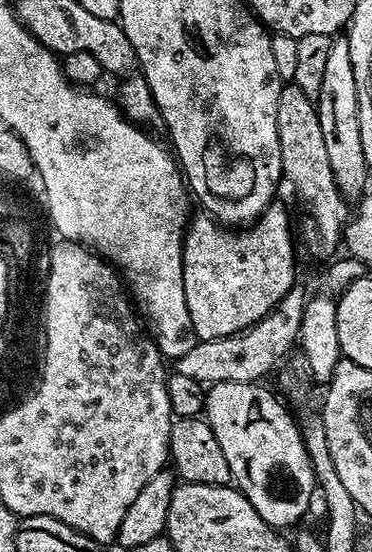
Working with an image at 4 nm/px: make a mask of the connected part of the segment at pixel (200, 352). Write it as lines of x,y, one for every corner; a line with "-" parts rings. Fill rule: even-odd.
293,288
281,299
275,309
270,310
264,318
257,320
244,330
238,330
232,334
226,334
213,340
199,340
193,348
189,348
184,355
174,359
174,373
181,376
189,376
201,384
213,382
259,382
275,366
275,361
283,357
290,346
296,345
299,337
299,325
303,319
303,307
305,305
304,295
298,294
298,289

